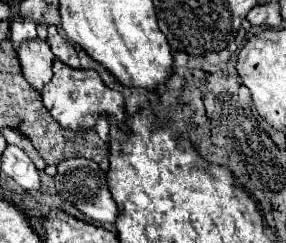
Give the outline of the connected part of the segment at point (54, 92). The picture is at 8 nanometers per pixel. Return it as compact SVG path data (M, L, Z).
M54 60L54 76L50 84L44 86L42 90L42 102L52 114L52 118L64 128L72 132L88 132L94 130L98 118L102 114L114 116L118 124L122 124L122 130L126 132L126 108L124 108L124 98L118 90L108 88L96 70L74 70L66 66L60 60Z

